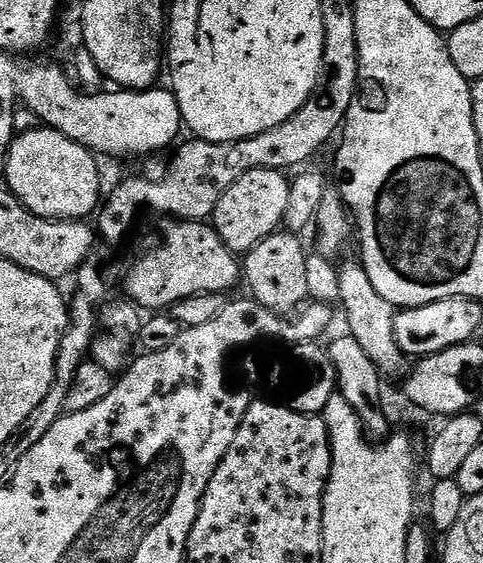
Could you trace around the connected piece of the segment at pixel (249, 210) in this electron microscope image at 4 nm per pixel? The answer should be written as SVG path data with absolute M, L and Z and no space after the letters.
M256 169L247 171L243 179L231 183L215 207L211 224L219 239L231 252L238 255L250 253L255 246L282 228L289 202L291 181L282 170Z

